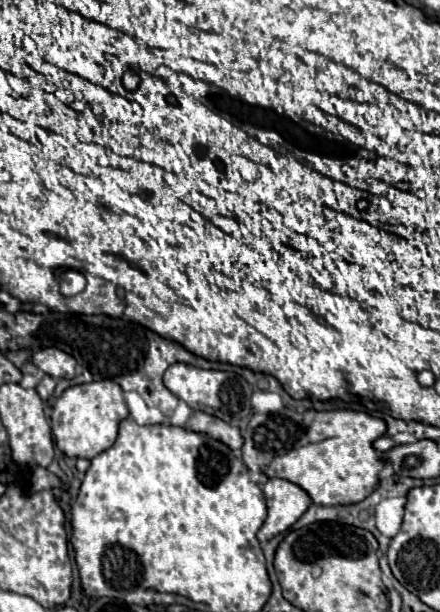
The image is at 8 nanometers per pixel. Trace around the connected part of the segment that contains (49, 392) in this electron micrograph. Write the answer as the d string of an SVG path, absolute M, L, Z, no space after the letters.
M45 376L39 384L37 384L37 392L39 392L39 396L41 396L41 400L43 402L47 402L51 396L53 396L53 390L55 390L55 380L51 378L51 376Z

